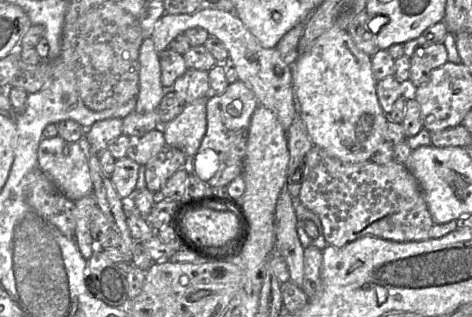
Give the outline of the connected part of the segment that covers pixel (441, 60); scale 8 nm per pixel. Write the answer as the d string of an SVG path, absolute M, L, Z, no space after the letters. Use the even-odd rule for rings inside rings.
M443 42L418 48L410 58L409 87L417 88L427 83L433 72L448 62L448 51Z

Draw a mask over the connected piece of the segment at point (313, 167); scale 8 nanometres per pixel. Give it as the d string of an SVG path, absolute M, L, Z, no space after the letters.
M315 145L305 156L298 201L319 217L327 244L337 248L364 236L399 243L425 241L430 238L430 231L434 226L421 187L405 165L395 160L386 165L378 165L372 160L355 164L345 163Z

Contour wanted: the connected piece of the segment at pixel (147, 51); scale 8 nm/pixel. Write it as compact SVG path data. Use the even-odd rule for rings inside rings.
M145 38L139 52L139 94L135 112L147 114L159 107L166 89L161 81L159 53L152 38Z

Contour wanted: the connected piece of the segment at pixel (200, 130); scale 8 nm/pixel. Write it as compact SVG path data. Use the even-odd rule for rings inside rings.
M208 97L187 104L177 117L162 126L165 142L182 150L187 157L197 152L207 130Z

